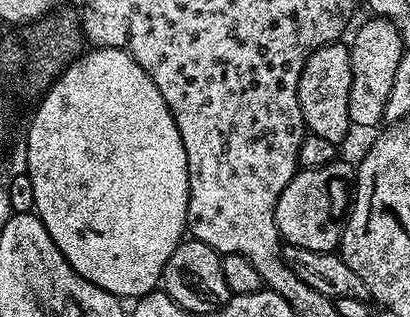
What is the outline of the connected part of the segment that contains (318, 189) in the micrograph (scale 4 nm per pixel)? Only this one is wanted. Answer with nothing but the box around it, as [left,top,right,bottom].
[273,162,351,252]

